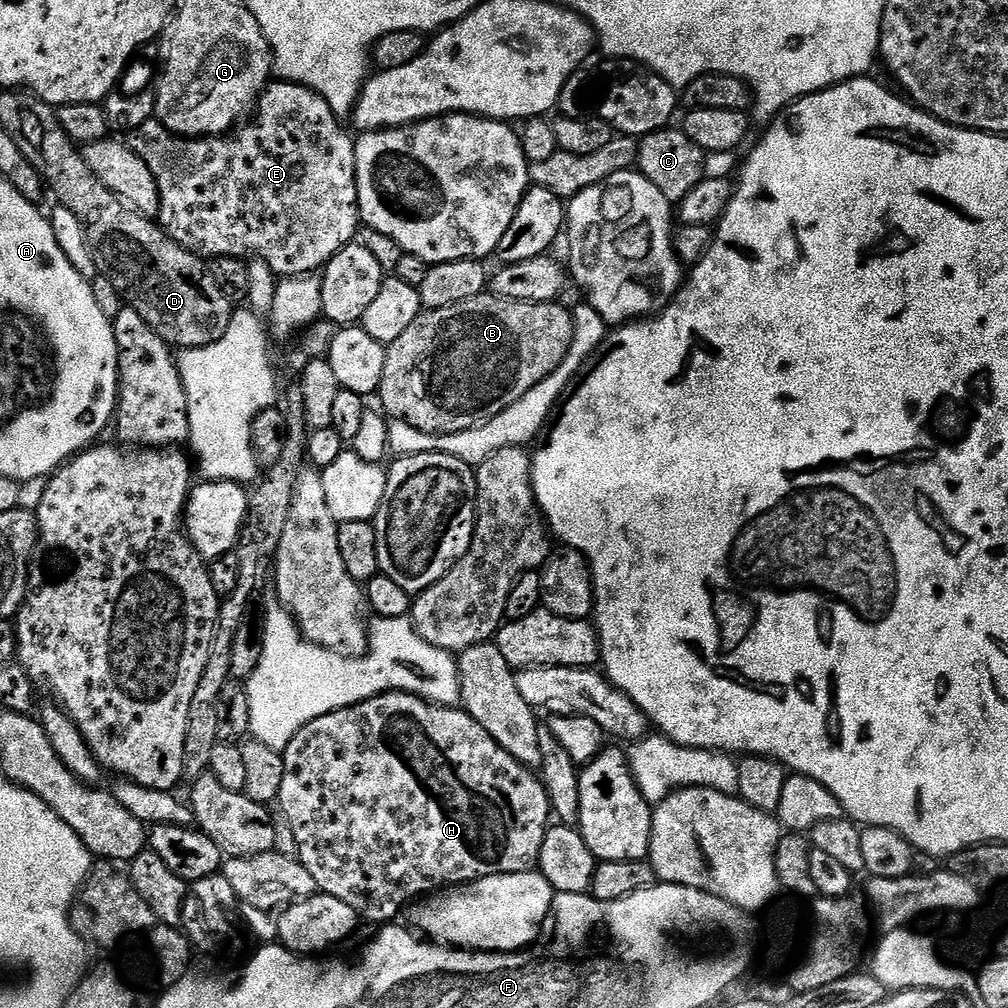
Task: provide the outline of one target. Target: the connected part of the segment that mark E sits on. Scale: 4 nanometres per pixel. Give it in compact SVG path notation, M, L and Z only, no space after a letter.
M272 82L261 94L250 119L223 136L207 138L177 136L175 132L162 126L159 120L153 118L138 126L138 130L131 132L126 143L134 150L134 154L138 154L138 158L142 158L142 162L146 162L146 166L150 166L150 174L154 174L154 182L158 182L160 195L158 223L167 236L174 238L174 242L178 242L178 246L190 250L205 261L217 260L223 256L264 260L277 278L299 278L319 273L347 244L355 241L356 231L362 227L356 185L356 140L348 137L347 130L340 124L343 124L341 117L336 116L334 110L330 110L322 94L301 84Z

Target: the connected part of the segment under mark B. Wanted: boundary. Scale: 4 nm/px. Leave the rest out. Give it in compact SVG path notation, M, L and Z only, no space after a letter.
M481 294L466 298L466 302L454 302L454 306L421 311L409 328L387 345L386 370L382 370L378 389L379 407L392 420L401 420L414 426L414 430L435 436L458 434L493 420L567 361L564 359L572 348L576 324L562 305L560 302L527 304Z

